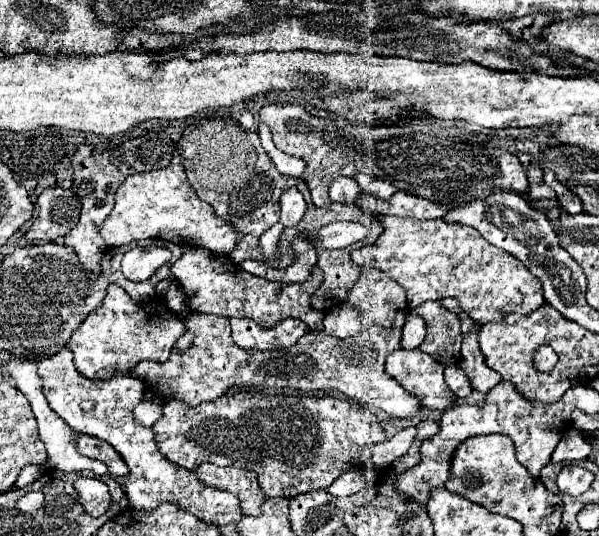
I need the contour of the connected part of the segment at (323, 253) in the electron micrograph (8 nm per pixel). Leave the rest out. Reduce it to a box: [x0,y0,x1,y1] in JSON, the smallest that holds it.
[314,241,364,313]

